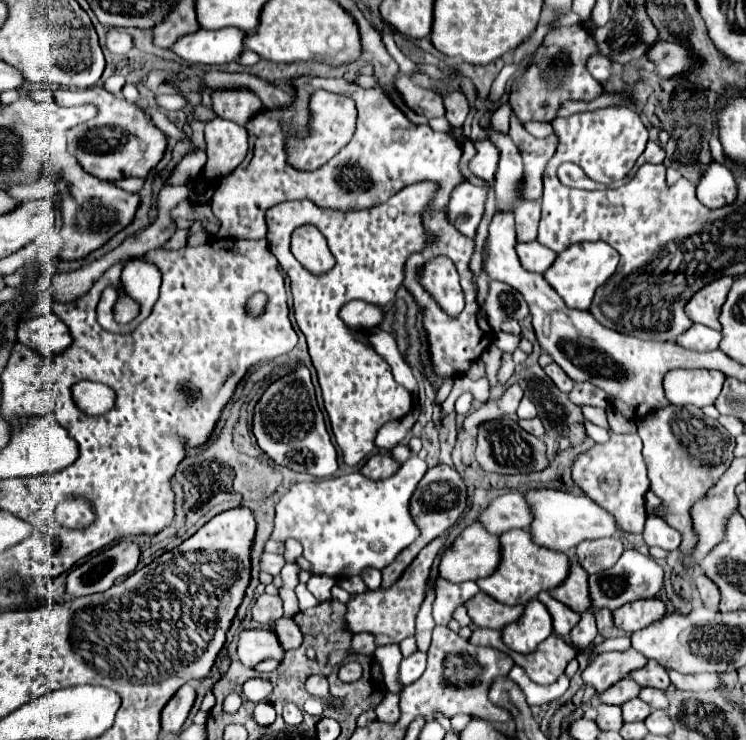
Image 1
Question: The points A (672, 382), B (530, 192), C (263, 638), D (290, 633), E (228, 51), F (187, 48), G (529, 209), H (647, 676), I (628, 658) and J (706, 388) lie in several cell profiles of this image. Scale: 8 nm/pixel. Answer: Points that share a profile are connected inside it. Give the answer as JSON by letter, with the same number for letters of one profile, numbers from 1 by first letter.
{"A":1,"B":2,"C":3,"D":4,"E":5,"F":5,"G":6,"H":7,"I":8,"J":1}

